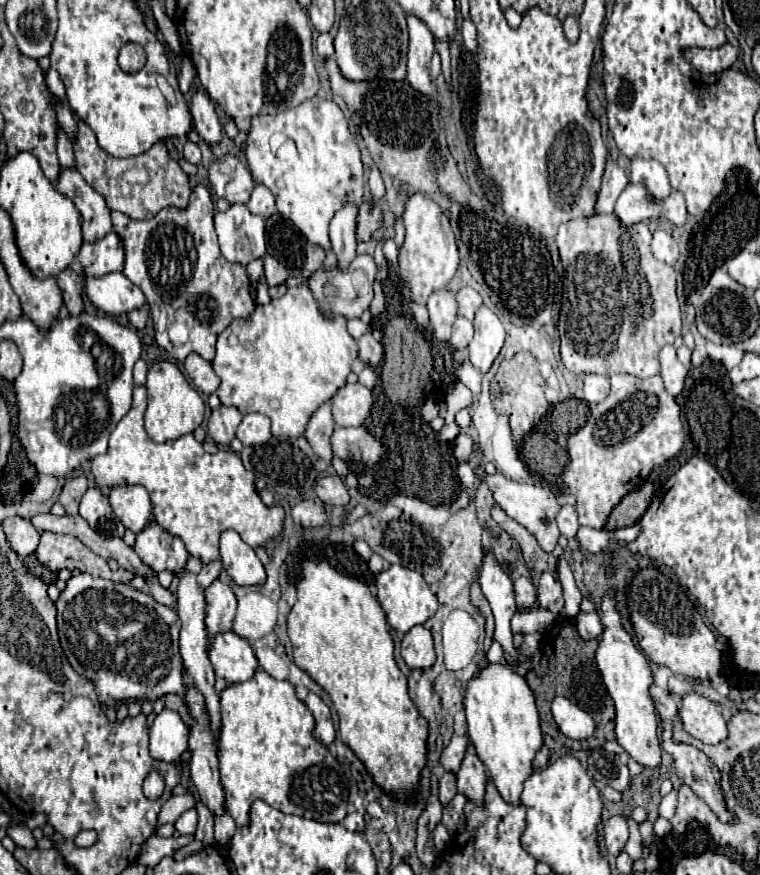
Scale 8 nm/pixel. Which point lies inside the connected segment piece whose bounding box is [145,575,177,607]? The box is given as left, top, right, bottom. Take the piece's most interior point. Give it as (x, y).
(161, 595)

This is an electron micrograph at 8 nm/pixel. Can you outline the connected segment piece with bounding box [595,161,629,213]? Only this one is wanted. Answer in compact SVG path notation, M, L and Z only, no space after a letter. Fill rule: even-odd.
M607 161L603 183L601 183L601 193L599 193L599 201L597 201L595 211L597 213L611 213L615 209L617 197L621 195L621 191L627 185L629 185L627 173L615 161Z

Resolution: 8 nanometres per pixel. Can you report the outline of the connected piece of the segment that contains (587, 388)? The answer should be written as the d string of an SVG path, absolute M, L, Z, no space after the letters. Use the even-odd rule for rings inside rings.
M587 375L583 391L585 391L585 401L589 403L589 407L601 403L607 397L607 393L609 393L609 377Z

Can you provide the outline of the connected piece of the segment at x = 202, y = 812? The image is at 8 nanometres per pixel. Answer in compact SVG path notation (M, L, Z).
M201 801L195 805L195 809L199 813L199 825L197 825L197 831L195 831L195 839L203 841L205 845L211 845L215 841L213 839L213 813Z

